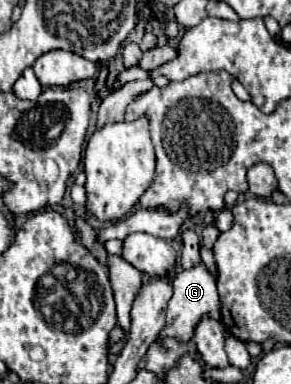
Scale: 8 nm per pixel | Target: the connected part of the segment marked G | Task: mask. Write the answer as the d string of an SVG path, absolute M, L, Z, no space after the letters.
M204 262L176 274L172 286L174 286L174 296L168 302L166 328L160 332L160 336L194 336L194 328L200 318L204 316L220 318L220 298L216 290L216 278L208 272L208 266Z

